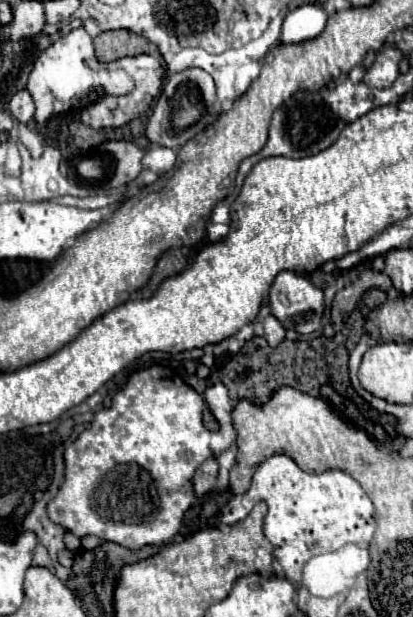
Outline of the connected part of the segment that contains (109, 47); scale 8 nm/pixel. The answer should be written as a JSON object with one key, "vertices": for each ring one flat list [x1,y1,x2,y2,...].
{"vertices":[[112,30,112,32,102,32,102,36,98,36,96,56,100,62,110,62,122,56,140,54,134,50,156,50,156,48,144,36,132,34,128,30]]}

